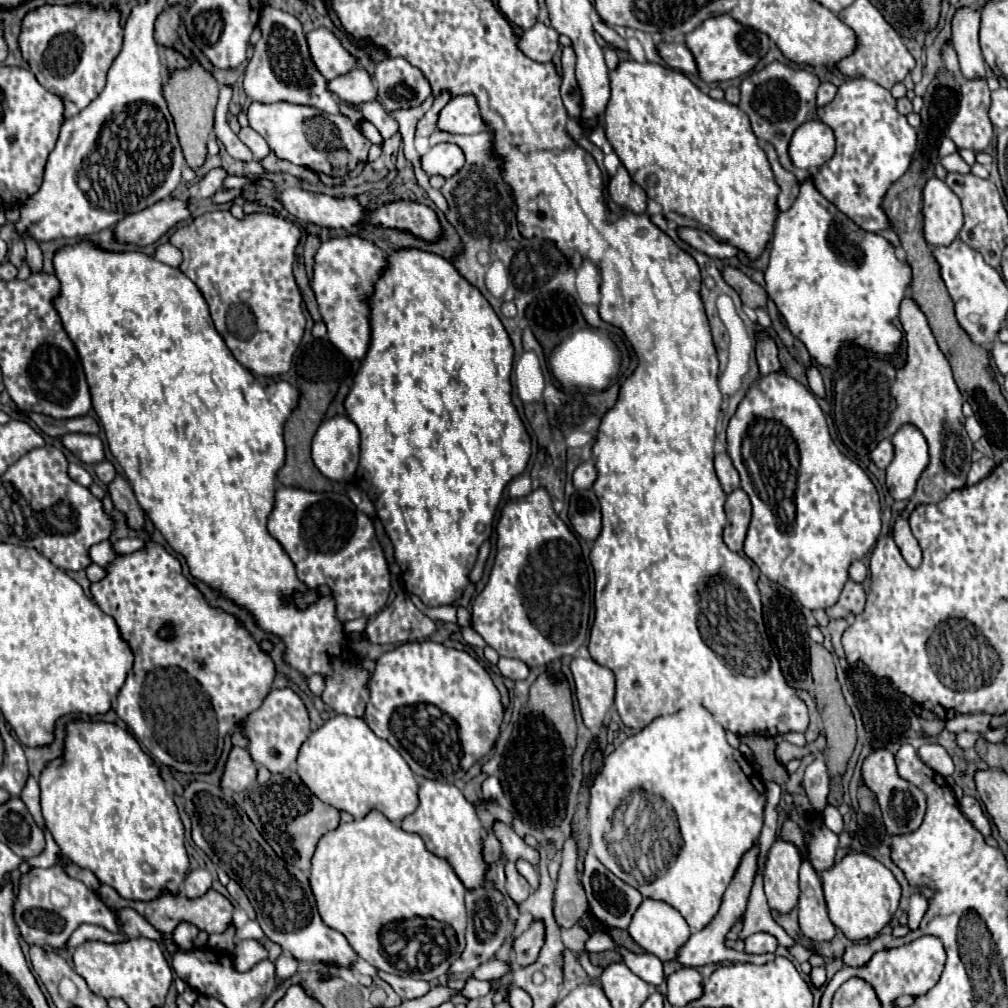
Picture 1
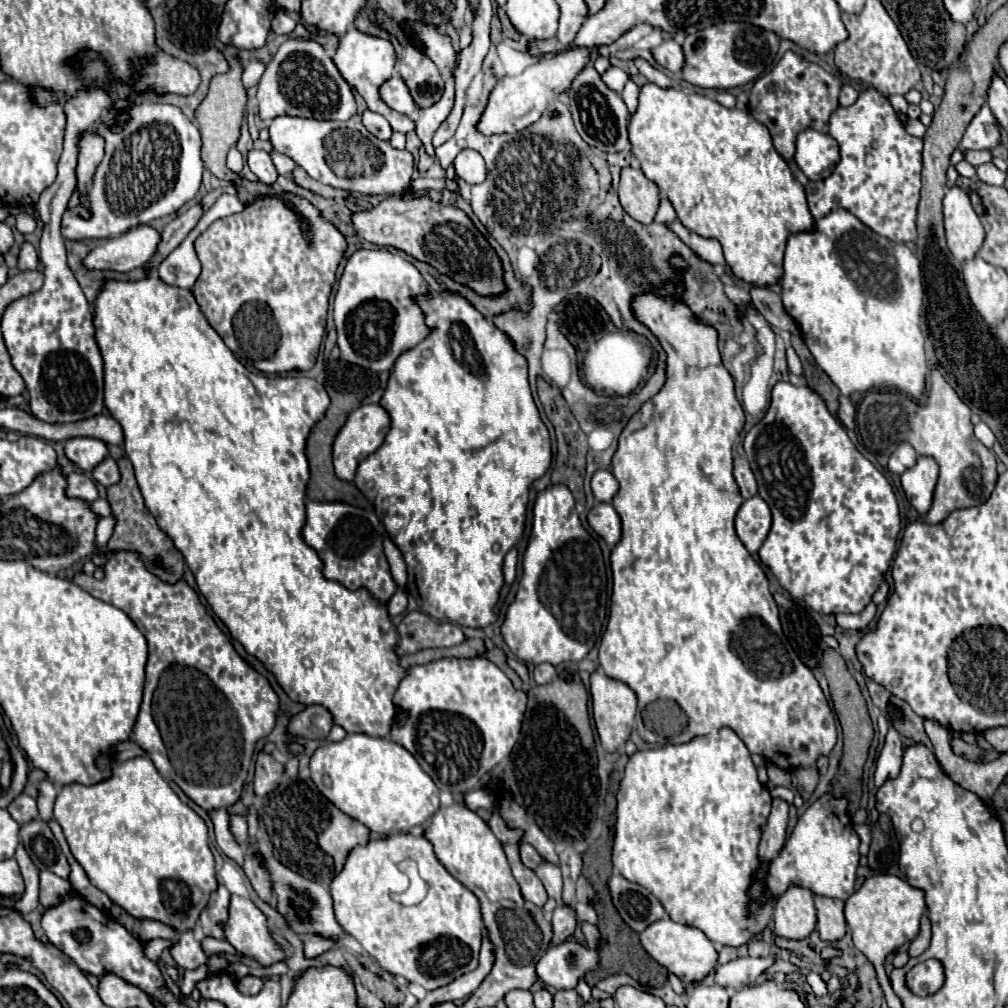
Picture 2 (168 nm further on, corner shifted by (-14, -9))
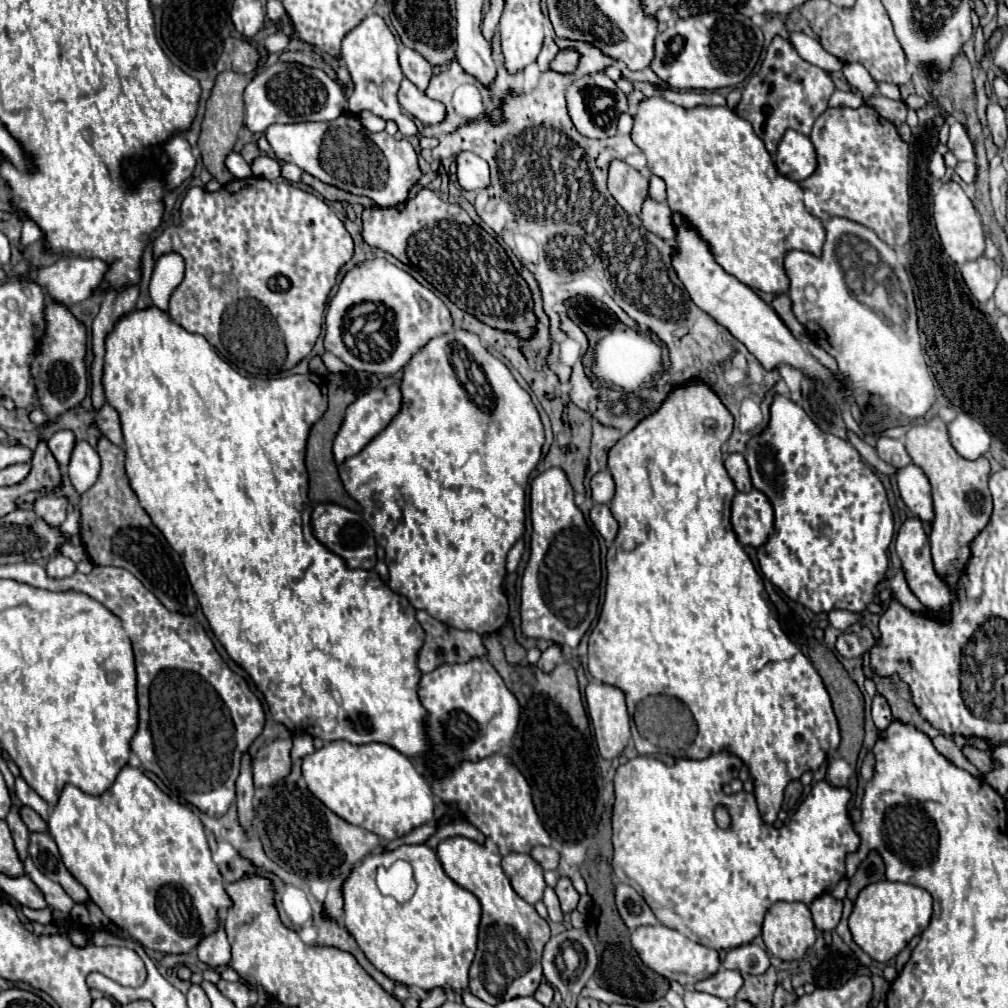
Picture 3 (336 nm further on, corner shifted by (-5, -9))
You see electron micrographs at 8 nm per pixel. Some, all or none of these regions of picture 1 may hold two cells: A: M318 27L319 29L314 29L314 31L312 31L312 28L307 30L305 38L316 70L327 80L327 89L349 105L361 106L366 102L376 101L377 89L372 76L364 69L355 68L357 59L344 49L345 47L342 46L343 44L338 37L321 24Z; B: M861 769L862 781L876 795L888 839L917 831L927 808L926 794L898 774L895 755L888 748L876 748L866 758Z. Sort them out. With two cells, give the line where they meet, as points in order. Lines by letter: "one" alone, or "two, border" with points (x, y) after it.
A: two, border (354, 68), (340, 74), (327, 81)
B: one

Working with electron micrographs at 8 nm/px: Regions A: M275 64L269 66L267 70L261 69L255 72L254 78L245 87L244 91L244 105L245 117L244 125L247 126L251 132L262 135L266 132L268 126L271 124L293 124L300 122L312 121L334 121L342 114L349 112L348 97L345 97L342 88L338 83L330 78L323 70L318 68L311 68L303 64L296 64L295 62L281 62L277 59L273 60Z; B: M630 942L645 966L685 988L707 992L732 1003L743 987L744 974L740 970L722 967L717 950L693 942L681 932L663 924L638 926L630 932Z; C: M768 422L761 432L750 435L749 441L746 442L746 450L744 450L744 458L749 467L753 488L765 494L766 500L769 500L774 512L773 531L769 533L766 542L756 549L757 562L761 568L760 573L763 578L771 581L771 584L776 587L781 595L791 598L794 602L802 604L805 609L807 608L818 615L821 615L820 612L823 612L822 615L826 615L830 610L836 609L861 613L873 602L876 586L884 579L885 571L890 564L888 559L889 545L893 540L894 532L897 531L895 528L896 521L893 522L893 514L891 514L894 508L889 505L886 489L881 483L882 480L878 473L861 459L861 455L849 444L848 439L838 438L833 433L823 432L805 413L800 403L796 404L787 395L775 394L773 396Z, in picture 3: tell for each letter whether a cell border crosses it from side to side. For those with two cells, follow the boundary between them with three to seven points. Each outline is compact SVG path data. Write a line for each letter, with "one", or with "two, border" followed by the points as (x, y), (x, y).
A: one
B: two, border (721, 966), (711, 975), (700, 979), (693, 987)
C: one

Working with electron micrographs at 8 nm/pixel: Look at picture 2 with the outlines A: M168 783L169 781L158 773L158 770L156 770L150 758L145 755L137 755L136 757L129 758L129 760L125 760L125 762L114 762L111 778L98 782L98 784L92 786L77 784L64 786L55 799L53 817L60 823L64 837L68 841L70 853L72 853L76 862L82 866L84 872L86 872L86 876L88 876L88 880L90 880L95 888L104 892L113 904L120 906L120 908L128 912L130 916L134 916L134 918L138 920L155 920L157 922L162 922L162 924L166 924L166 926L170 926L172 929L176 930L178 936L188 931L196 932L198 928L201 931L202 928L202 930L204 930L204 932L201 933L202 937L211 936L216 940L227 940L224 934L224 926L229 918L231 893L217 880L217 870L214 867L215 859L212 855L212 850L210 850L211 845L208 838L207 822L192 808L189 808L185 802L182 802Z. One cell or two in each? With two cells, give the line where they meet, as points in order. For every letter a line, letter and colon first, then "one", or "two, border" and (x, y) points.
A: two, border (219, 883), (199, 914), (198, 927)

